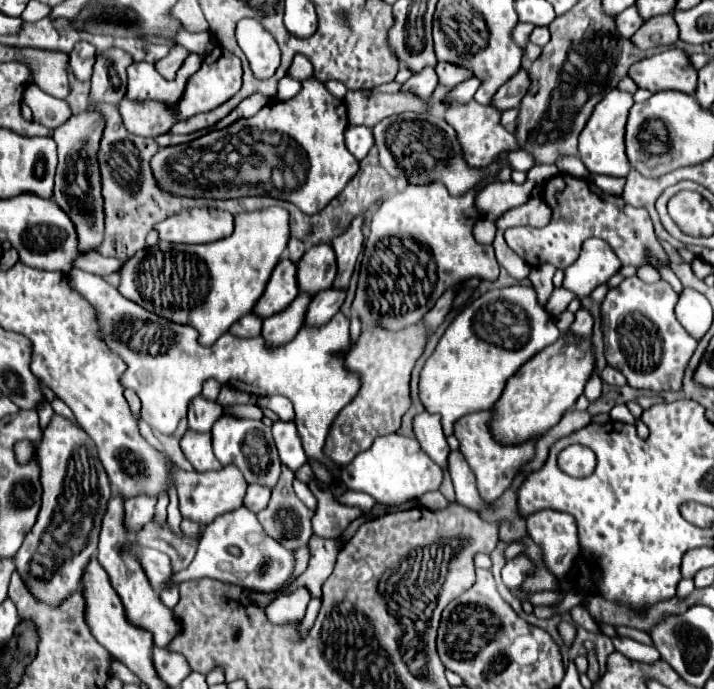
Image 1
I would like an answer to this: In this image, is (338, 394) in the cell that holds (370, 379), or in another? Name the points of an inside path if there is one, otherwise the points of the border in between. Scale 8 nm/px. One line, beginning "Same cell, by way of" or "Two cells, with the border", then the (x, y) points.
Two cells, with the border (324, 447), (331, 424), (339, 415), (339, 412), (357, 395), (360, 388), (359, 377), (356, 374), (350, 373), (344, 365), (345, 352), (351, 346)

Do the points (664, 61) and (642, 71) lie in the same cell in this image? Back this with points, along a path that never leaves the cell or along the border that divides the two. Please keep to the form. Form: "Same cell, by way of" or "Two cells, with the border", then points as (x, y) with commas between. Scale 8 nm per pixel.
Same cell, by way of (652, 68)

